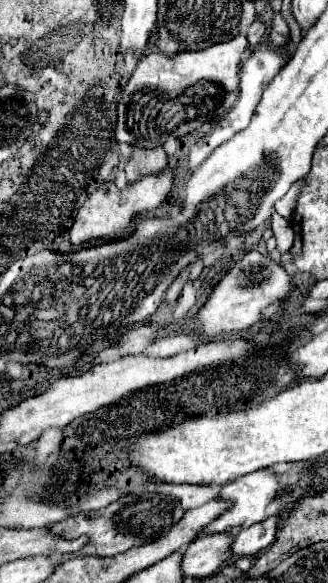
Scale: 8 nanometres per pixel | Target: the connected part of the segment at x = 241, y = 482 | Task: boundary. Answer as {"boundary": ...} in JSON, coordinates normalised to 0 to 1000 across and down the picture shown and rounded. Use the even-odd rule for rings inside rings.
{"boundary":[[[823,804],[787,808],[787,811],[756,811],[744,818],[726,818],[713,828],[689,828],[677,835],[677,842],[665,846],[665,856],[677,859],[707,859],[707,870],[689,873],[665,890],[652,890],[634,904],[616,907],[616,918],[646,918],[646,914],[732,914],[738,907],[793,897],[805,890],[805,877],[823,866],[823,859],[835,856],[848,842],[848,822]]]}

